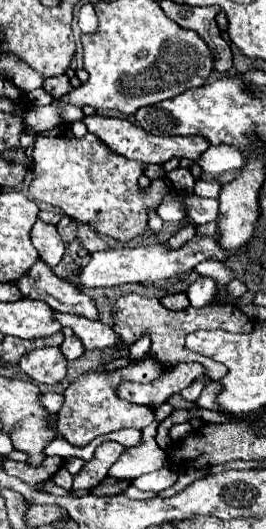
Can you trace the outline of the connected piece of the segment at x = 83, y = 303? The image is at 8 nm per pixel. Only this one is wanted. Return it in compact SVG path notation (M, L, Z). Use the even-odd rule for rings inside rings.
M42 259L16 285L24 297L42 299L48 305L54 305L54 309L58 309L60 313L80 315L90 321L100 319L94 299L78 287L58 279Z

